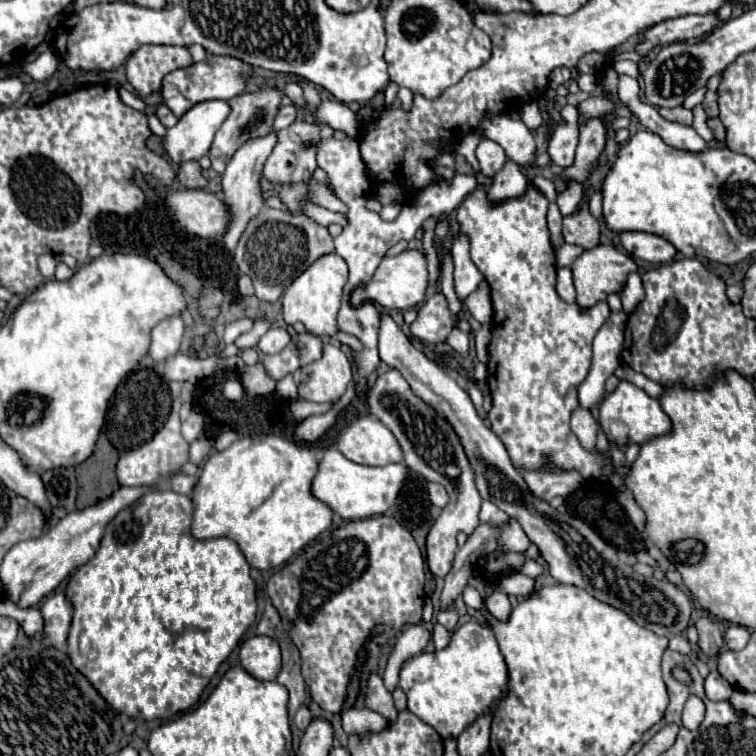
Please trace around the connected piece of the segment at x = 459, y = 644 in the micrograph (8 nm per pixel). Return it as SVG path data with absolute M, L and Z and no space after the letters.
M466 622L452 634L452 642L438 652L422 652L402 664L400 688L408 698L408 710L430 724L442 738L458 736L480 714L486 714L502 696L508 672L488 626Z

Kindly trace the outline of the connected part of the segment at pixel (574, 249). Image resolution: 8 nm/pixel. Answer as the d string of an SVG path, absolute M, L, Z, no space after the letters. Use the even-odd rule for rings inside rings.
M562 244L560 248L556 248L556 266L558 268L566 268L572 266L574 260L584 252L582 246L572 246L572 244Z

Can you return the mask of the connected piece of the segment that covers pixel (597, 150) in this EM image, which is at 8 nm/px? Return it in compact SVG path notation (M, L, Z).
M590 120L586 124L580 124L580 144L576 148L576 160L570 168L564 168L562 180L574 178L578 182L586 182L592 170L598 168L598 160L606 148L606 142L608 130L604 122Z

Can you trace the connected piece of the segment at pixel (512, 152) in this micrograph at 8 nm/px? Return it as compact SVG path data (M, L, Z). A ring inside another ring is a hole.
M486 114L480 122L480 132L498 142L506 156L516 164L532 164L536 158L536 144L532 132L520 120L512 120L506 114Z

